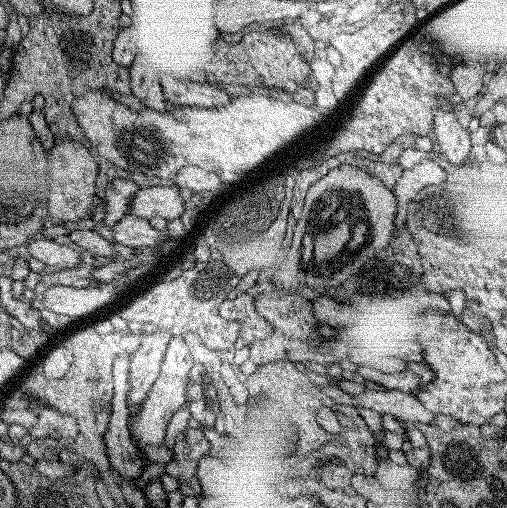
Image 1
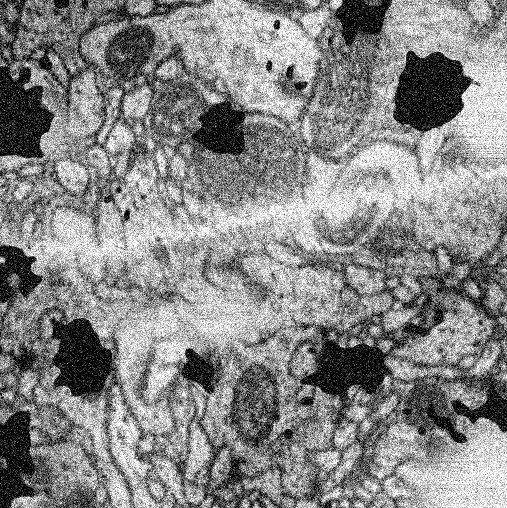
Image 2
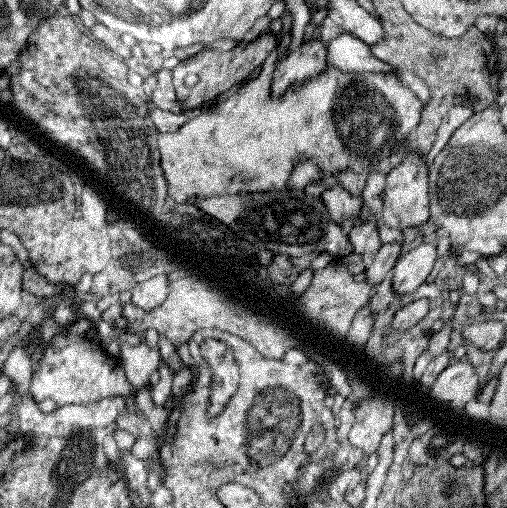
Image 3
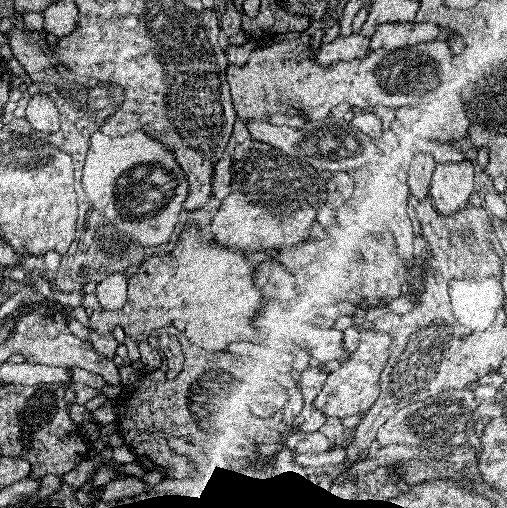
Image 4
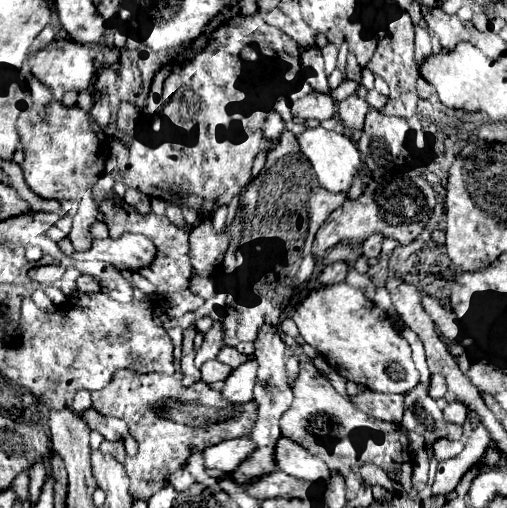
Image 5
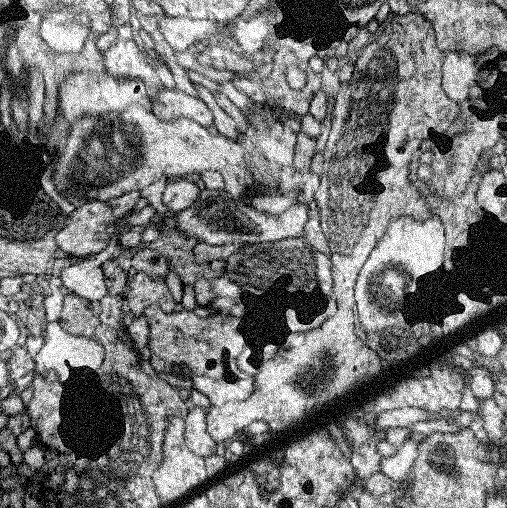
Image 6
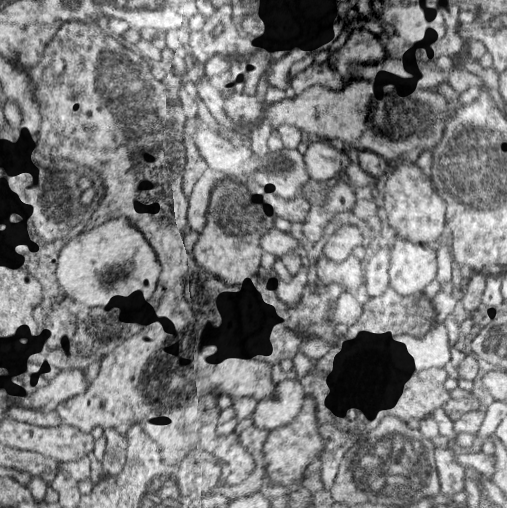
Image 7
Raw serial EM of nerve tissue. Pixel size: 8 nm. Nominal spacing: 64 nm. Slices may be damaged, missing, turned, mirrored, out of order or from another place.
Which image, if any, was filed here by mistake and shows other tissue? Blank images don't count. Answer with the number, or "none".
5

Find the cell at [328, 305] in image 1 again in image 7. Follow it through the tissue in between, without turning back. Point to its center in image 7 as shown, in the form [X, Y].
[67, 384]

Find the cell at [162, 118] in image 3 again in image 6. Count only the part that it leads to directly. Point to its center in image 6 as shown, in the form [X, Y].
[305, 150]

